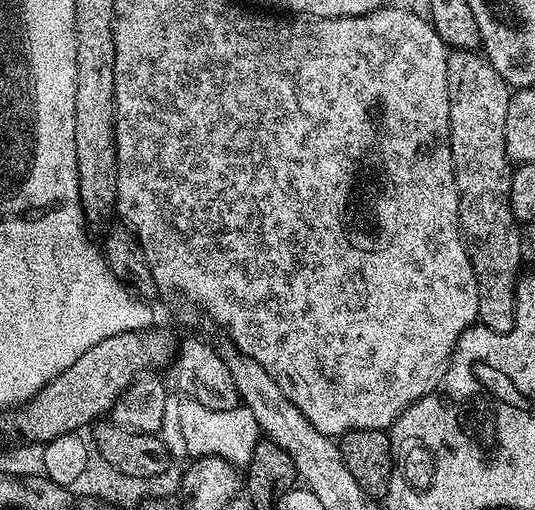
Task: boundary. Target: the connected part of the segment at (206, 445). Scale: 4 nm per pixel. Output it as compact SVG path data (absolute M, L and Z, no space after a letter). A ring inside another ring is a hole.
M185 397L180 401L182 403L177 407L177 415L181 418L181 439L190 451L190 456L214 455L226 459L238 469L248 468L255 453L255 445L259 442L255 413L251 413L244 405L238 405L230 411L216 411L207 409L207 405L199 405L197 399Z

